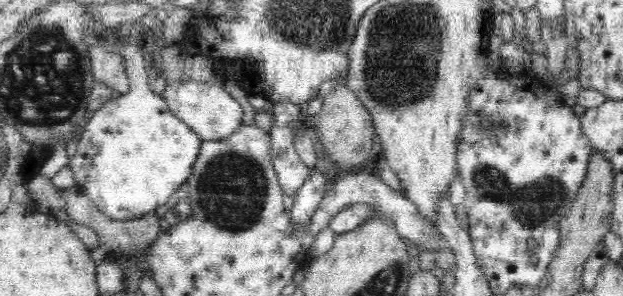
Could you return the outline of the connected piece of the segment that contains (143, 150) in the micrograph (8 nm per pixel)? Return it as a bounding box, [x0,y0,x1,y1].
[70,34,201,220]

